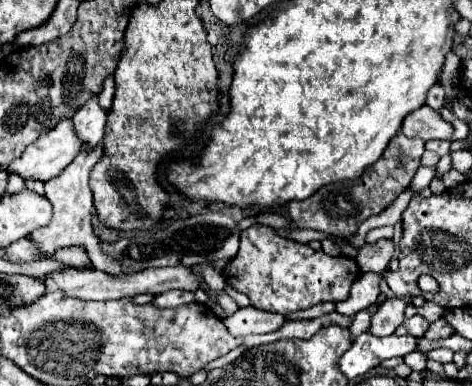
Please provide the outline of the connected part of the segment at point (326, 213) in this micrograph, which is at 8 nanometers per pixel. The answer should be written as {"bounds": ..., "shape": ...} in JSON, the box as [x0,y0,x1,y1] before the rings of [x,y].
{"bounds":[288,134,424,238],"shape":[[[396,134],[386,146],[380,160],[368,166],[362,176],[348,184],[326,184],[306,200],[288,202],[288,214],[298,228],[312,228],[326,234],[348,238],[356,234],[358,226],[364,220],[386,210],[398,198],[398,194],[402,194],[408,188],[412,176],[420,166],[422,152],[424,142],[420,138],[406,138],[404,134]]]}

